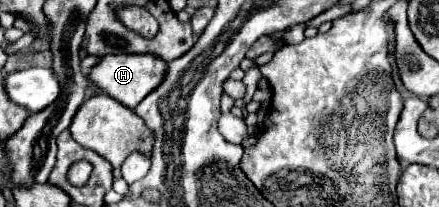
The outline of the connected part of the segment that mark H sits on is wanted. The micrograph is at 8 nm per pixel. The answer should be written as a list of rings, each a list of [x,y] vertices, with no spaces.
[[[117,53],[117,55],[105,55],[99,65],[95,65],[89,73],[89,79],[109,97],[117,99],[119,103],[135,109],[151,91],[155,91],[167,75],[167,61],[159,59],[157,55],[143,53],[143,55],[131,55],[131,53]]]

